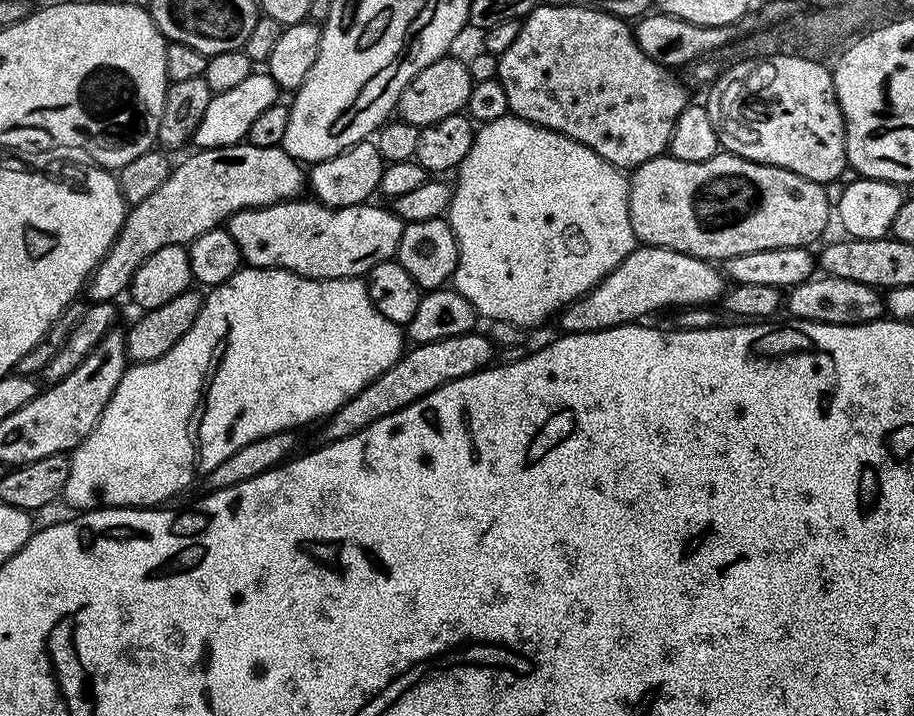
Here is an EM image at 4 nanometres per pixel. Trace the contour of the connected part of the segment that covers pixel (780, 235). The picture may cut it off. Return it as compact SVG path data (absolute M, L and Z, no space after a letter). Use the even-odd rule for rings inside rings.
M667 154L654 158L642 166L634 169L630 176L628 186L628 201L630 202L630 222L634 226L634 234L641 245L654 248L669 248L678 250L682 254L697 256L699 260L709 262L723 262L731 256L738 254L750 254L754 250L774 250L775 248L808 248L828 228L828 215L834 212L833 205L828 204L829 189L823 184L802 178L785 168L779 168L773 164L759 164L753 160L747 160L741 156L731 154L717 154L706 162L682 162L678 158Z

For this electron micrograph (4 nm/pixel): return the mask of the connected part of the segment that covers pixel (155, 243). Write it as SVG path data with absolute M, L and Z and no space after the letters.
M247 142L231 144L225 148L202 148L193 151L193 156L185 158L181 164L173 167L172 173L142 202L131 205L127 209L122 230L117 234L116 240L110 246L110 250L102 258L102 262L92 274L92 279L86 285L86 296L89 301L101 300L115 301L129 291L134 270L154 254L154 250L162 250L162 246L174 246L192 243L194 238L206 234L206 230L214 230L221 227L235 214L247 208L265 208L271 204L282 204L286 200L295 200L301 195L300 191L306 188L306 172L301 161L298 161L284 151L283 147L267 148L266 146L254 146Z

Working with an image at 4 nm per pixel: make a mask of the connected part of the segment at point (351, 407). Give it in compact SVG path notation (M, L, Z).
M473 330L466 334L458 334L458 338L438 338L438 342L426 342L409 347L390 370L386 370L378 378L374 378L374 382L370 382L370 386L366 386L354 398L350 398L339 410L332 413L323 421L320 436L324 444L333 444L342 438L350 438L354 434L358 434L358 430L362 430L366 426L370 426L374 422L378 422L382 418L386 418L390 414L400 412L406 406L410 406L414 402L418 402L426 394L430 394L434 390L438 390L442 386L446 386L450 382L454 382L458 378L466 378L475 372L481 372L483 368L489 367L497 359L498 348L492 345L492 340L488 336L483 336L480 330Z

